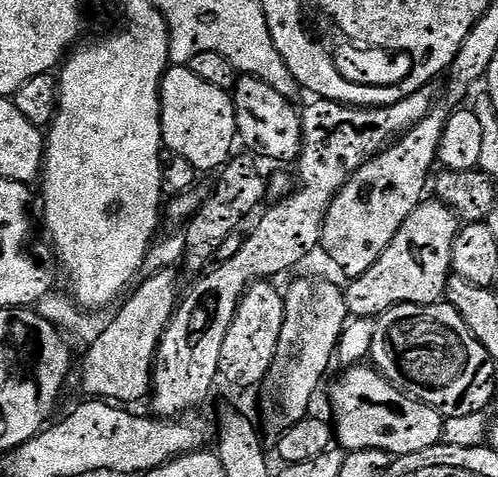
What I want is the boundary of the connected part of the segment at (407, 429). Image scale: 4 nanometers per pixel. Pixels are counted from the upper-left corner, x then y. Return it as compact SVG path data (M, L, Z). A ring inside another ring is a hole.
M358 364L343 372L331 390L331 406L335 409L335 436L344 451L377 448L392 456L402 456L438 446L444 441L443 415L414 397L406 398L398 390L400 387L384 378L378 369Z

